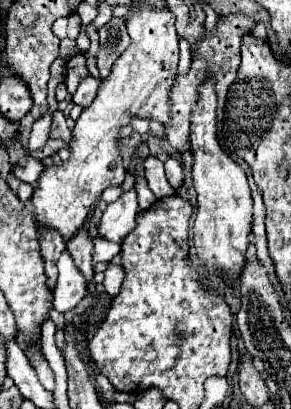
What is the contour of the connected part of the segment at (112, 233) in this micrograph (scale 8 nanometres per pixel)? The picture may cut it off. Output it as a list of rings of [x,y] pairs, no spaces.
[[[132,187],[128,193],[122,193],[114,203],[104,209],[98,227],[100,235],[104,235],[108,241],[122,243],[122,239],[134,229],[139,210],[136,187]]]

